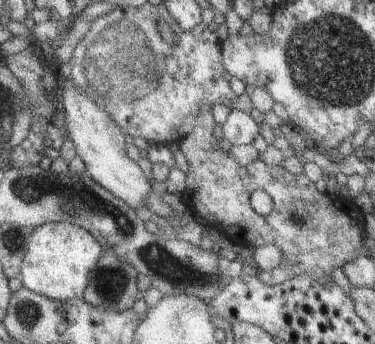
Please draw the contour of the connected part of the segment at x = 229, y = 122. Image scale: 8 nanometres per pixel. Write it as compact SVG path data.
M233 109L221 124L223 138L231 145L249 145L259 134L260 125L247 112Z

